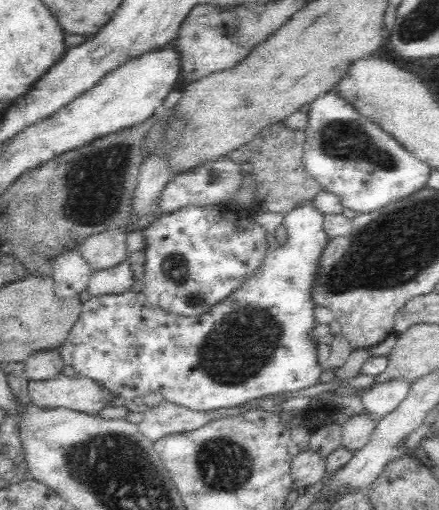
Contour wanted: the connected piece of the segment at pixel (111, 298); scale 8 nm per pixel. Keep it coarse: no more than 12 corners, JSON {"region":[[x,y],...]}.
{"region":[[310,203],[210,312],[91,295],[58,348],[191,410],[319,382]]}

